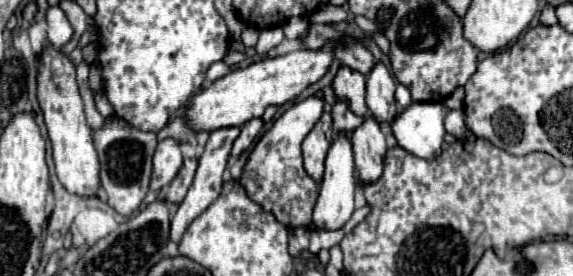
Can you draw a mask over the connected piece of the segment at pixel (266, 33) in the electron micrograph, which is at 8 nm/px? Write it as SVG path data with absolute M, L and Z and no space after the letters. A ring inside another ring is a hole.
M272 27L272 29L260 31L260 39L256 43L256 53L258 55L266 55L272 47L280 45L282 39L284 39L284 33L282 33L280 27Z

